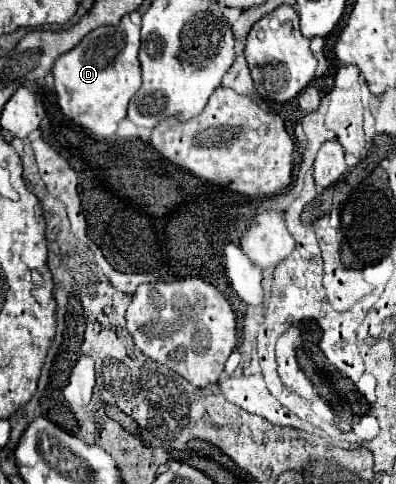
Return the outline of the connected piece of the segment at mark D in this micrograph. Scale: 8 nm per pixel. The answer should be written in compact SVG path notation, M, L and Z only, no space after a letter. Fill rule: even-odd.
M124 16L118 26L100 26L92 30L76 48L62 54L52 68L60 110L94 136L112 138L116 122L126 116L128 102L142 84L138 48L140 26L132 24L130 16ZM110 52L116 54L110 56Z

